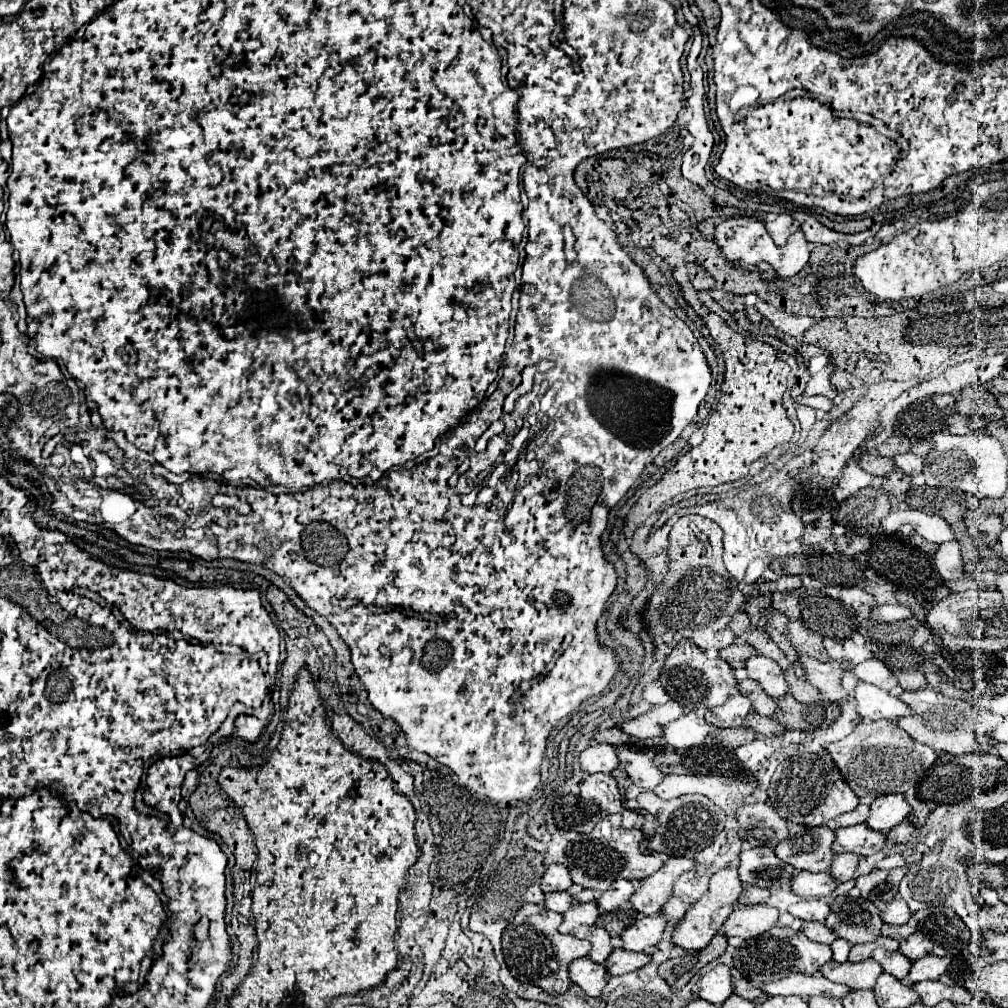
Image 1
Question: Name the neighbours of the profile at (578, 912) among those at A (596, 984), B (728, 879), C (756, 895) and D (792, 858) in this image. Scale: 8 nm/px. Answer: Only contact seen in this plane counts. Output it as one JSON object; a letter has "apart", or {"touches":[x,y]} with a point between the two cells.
{"A":"apart","B":"apart","C":"apart","D":"apart"}

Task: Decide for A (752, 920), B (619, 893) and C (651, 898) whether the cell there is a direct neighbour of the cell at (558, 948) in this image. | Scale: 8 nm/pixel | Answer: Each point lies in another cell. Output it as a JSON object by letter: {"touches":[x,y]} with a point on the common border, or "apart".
{"A":"apart","B":"apart","C":"apart"}

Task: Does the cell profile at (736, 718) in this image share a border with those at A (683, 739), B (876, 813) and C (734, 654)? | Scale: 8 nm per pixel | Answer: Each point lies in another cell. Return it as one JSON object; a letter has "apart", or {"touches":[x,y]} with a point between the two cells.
{"A":{"touches":[710,723]},"B":"apart","C":"apart"}

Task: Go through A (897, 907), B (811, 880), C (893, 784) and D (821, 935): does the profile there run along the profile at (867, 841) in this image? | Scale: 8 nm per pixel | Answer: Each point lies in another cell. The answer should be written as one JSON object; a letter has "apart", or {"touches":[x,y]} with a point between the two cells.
{"A":"apart","B":"apart","C":"apart","D":"apart"}

